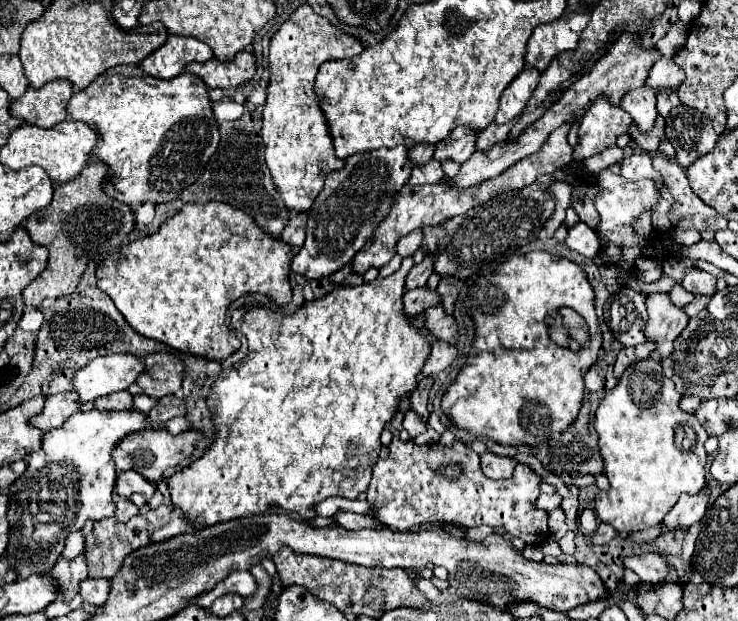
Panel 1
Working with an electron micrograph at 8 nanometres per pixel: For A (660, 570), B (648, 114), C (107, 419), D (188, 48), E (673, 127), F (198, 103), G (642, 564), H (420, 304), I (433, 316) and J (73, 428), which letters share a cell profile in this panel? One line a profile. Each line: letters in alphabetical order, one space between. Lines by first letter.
A G
B
C J
D
E
F
H
I

